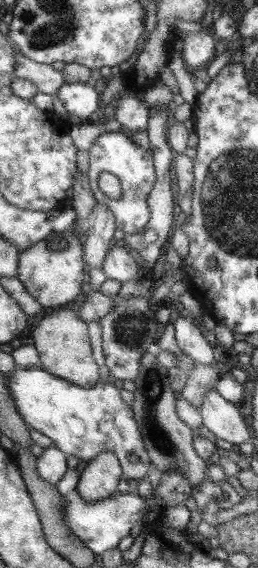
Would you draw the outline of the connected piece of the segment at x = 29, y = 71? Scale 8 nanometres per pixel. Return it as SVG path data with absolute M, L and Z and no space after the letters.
M17 50L19 64L16 65L16 78L32 80L36 88L44 94L57 94L60 87L65 83L62 72L52 68L52 65L40 64L30 60Z

